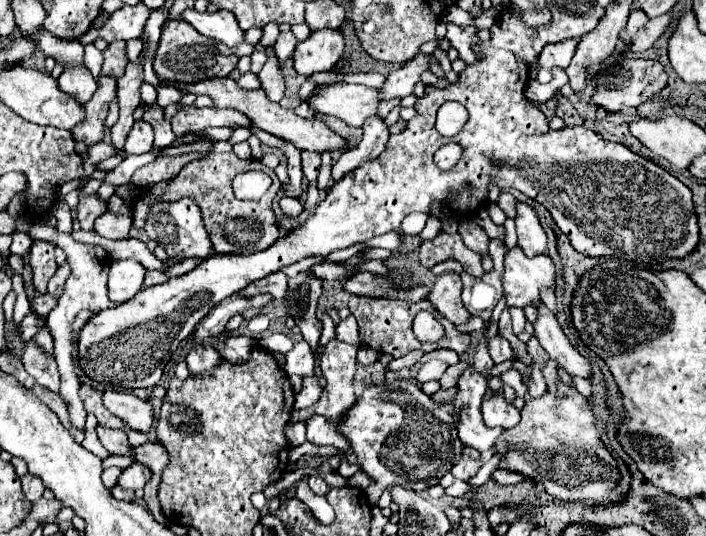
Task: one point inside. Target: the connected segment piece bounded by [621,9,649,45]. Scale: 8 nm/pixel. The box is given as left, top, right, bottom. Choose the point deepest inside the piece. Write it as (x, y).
(637, 19)

